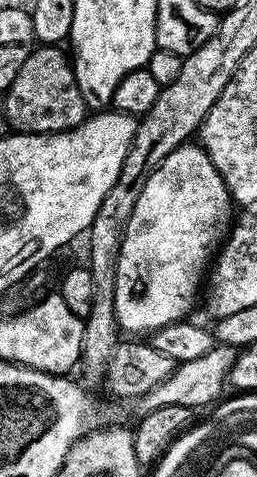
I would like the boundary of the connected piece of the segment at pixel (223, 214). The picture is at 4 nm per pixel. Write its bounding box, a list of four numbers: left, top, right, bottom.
[114,142,234,334]

